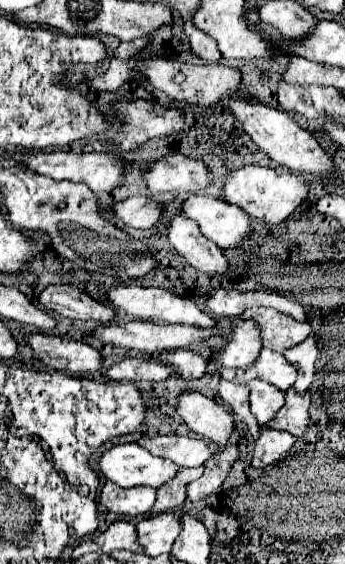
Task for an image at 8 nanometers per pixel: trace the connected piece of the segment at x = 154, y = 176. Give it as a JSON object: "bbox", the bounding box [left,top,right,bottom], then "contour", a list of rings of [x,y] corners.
{"bbox":[144,154,210,196],"contour":[[[166,154],[148,164],[144,170],[148,190],[158,196],[162,192],[200,192],[210,184],[208,170],[202,162],[184,154]]]}

